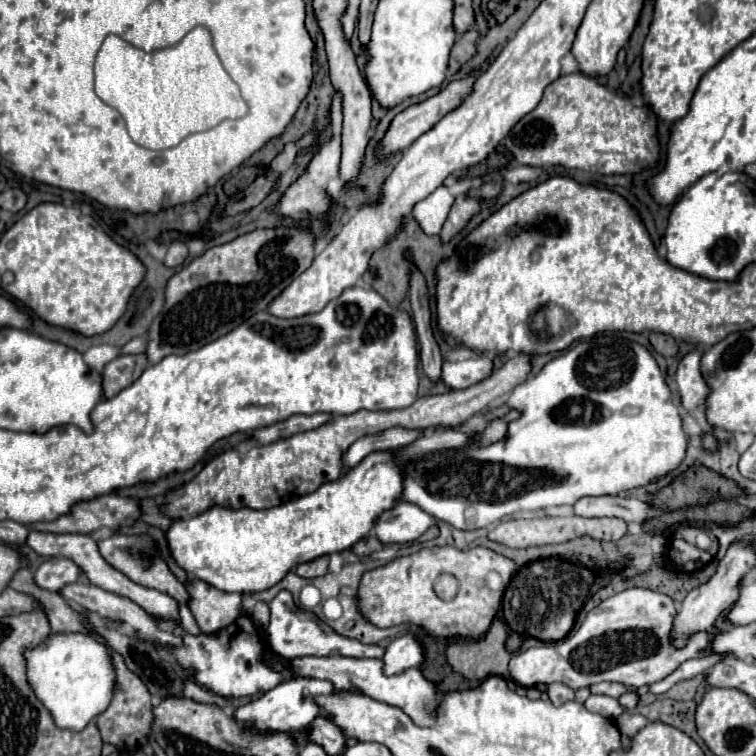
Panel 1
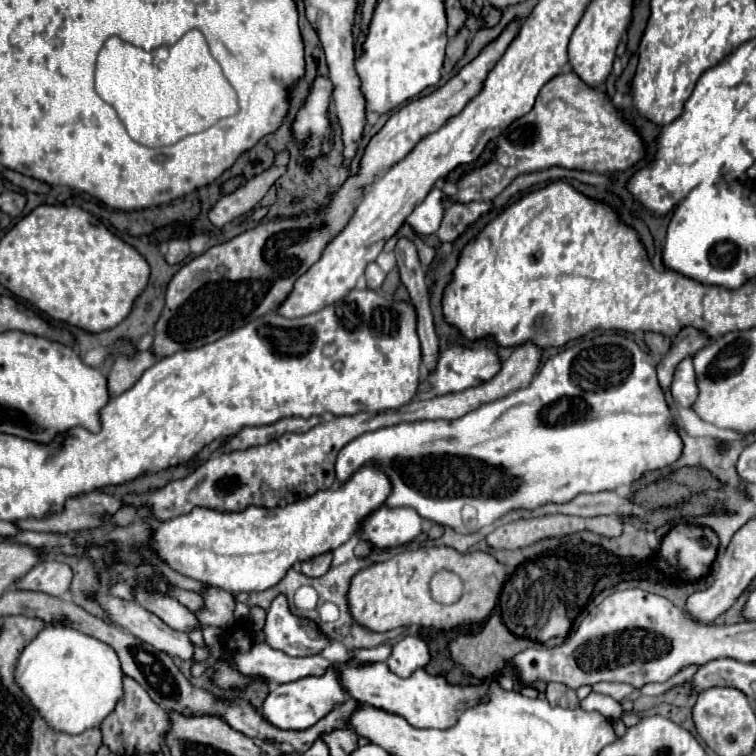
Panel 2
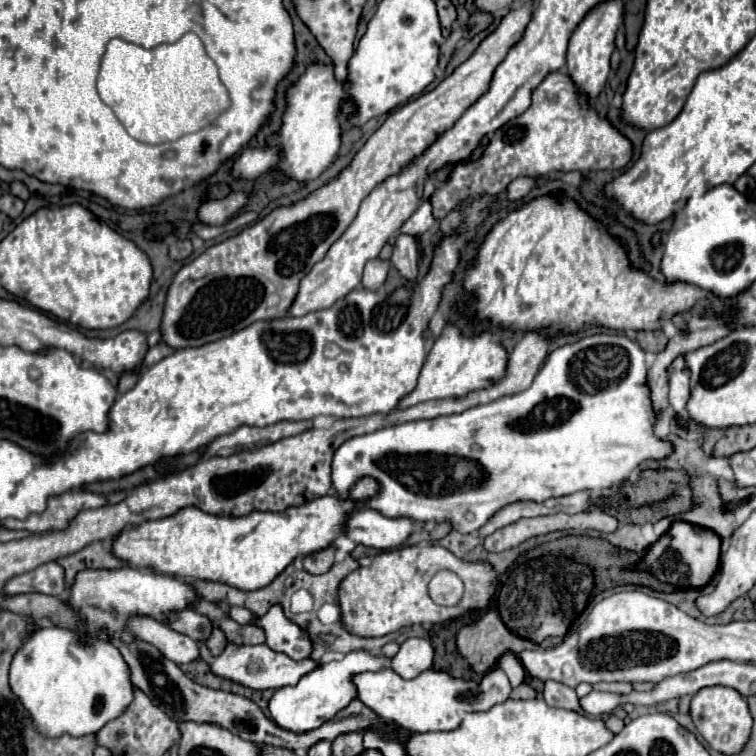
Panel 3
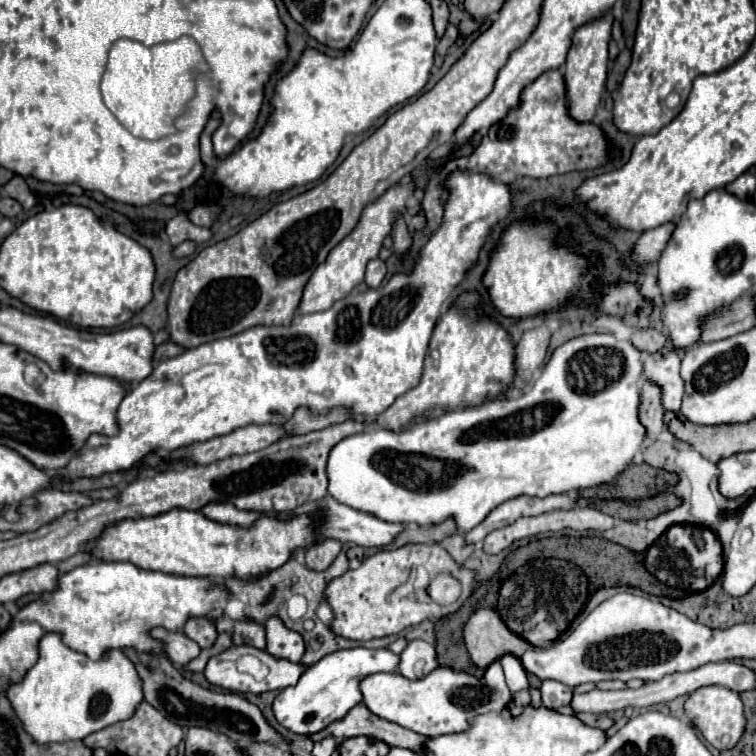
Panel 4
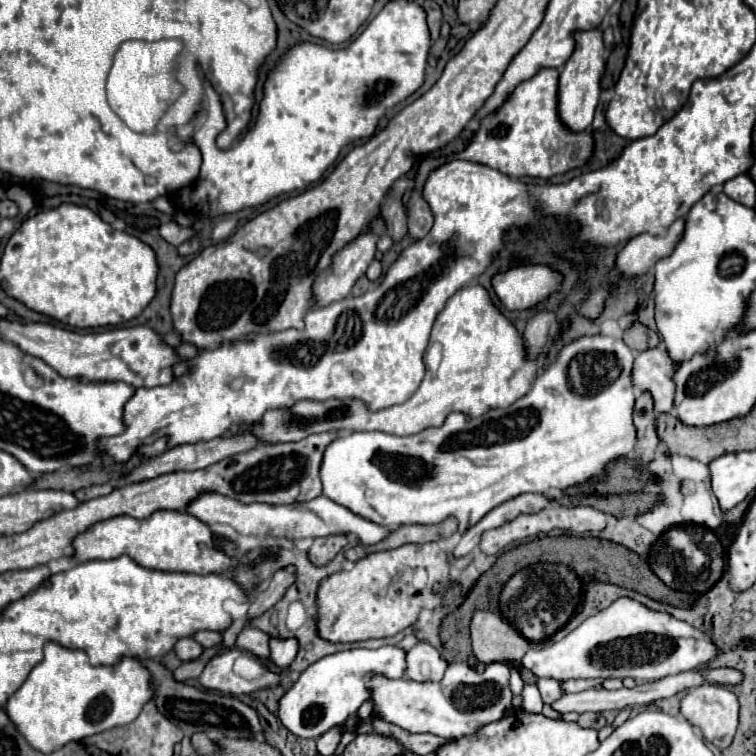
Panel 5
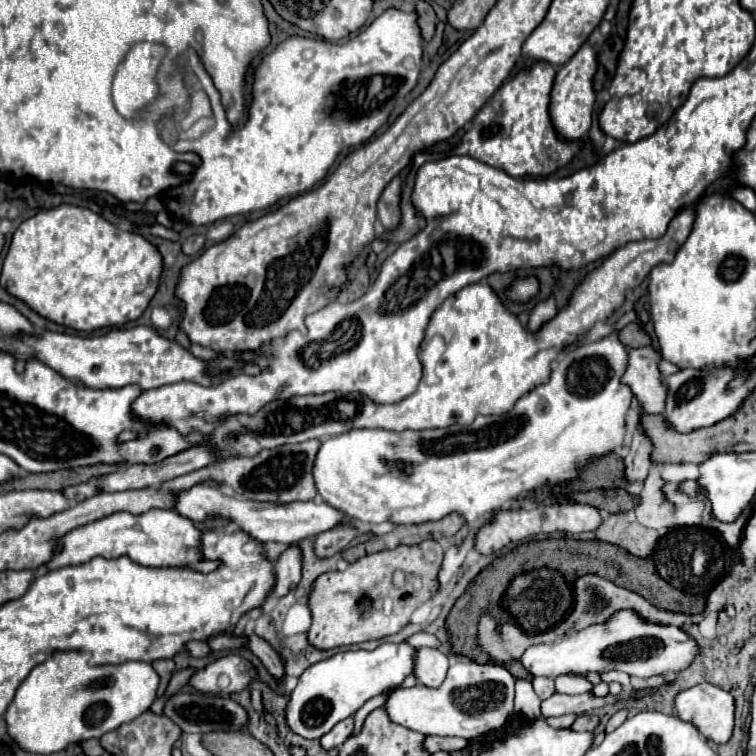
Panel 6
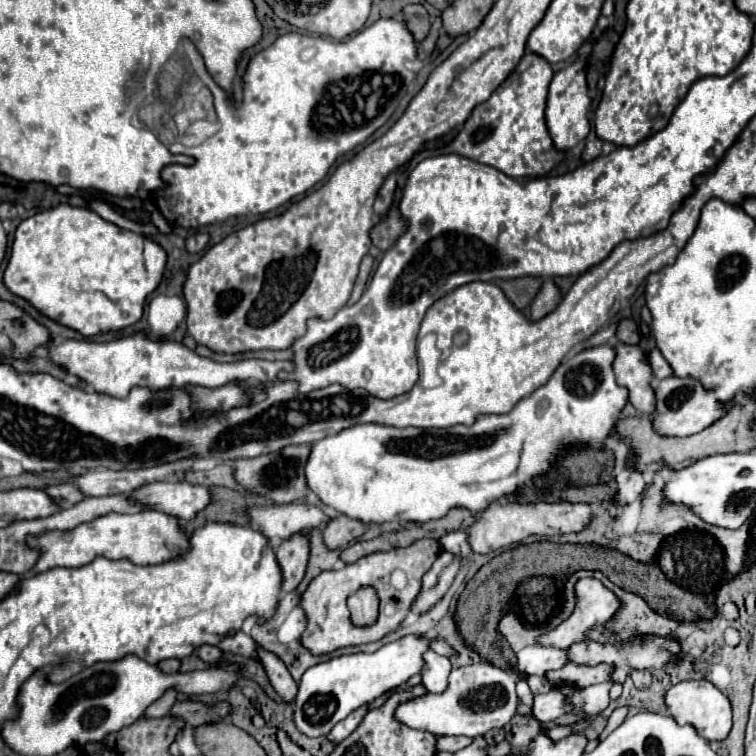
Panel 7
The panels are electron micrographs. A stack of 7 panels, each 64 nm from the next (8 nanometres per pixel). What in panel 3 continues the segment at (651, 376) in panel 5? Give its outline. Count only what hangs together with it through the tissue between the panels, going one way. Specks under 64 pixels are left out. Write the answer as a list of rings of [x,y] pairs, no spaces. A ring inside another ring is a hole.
[[[678,356],[668,368],[668,384],[670,384],[670,392],[668,392],[668,402],[674,408],[674,412],[682,414],[684,412],[684,404],[688,400],[688,372],[684,372],[684,358]]]

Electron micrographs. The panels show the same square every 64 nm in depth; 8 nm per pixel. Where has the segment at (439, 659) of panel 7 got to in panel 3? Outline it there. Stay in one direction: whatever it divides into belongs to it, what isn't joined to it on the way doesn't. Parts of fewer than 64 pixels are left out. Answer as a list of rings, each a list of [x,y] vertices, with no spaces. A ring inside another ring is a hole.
[[[408,638],[400,646],[400,652],[392,658],[390,668],[402,678],[416,678],[424,670],[432,668],[432,658],[434,658],[434,650],[428,640]]]

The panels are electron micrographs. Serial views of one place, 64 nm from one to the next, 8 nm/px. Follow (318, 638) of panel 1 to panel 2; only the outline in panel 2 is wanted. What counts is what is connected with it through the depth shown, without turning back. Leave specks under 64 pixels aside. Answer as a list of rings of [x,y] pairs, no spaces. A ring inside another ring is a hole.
[[[276,596],[268,608],[264,634],[266,644],[270,644],[274,650],[286,652],[288,656],[320,654],[322,648],[330,644],[330,640],[316,628],[316,624],[290,614],[286,596]],[[382,644],[382,646],[372,648],[372,650],[356,650],[354,656],[360,658],[362,662],[386,662],[390,652],[392,652],[392,646],[390,644]]]

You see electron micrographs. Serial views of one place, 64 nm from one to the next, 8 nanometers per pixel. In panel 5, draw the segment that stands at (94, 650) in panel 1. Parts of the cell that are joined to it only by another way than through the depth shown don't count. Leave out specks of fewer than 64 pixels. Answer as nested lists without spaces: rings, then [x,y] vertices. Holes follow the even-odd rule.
[[[48,642],[44,660],[32,668],[26,682],[10,696],[6,714],[26,742],[50,754],[68,742],[130,724],[142,706],[152,700],[152,674],[138,660],[124,658],[114,666],[90,666],[82,650],[68,650]]]

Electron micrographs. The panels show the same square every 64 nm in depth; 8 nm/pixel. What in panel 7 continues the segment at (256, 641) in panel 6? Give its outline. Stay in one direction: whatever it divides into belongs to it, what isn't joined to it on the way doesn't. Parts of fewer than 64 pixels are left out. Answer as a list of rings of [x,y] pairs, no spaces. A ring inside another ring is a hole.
[[[258,648],[258,656],[262,660],[262,666],[264,666],[274,690],[280,694],[280,698],[284,702],[292,704],[296,698],[296,692],[298,692],[298,684],[292,680],[284,662],[278,656],[274,656],[272,652],[264,652],[264,648]]]

